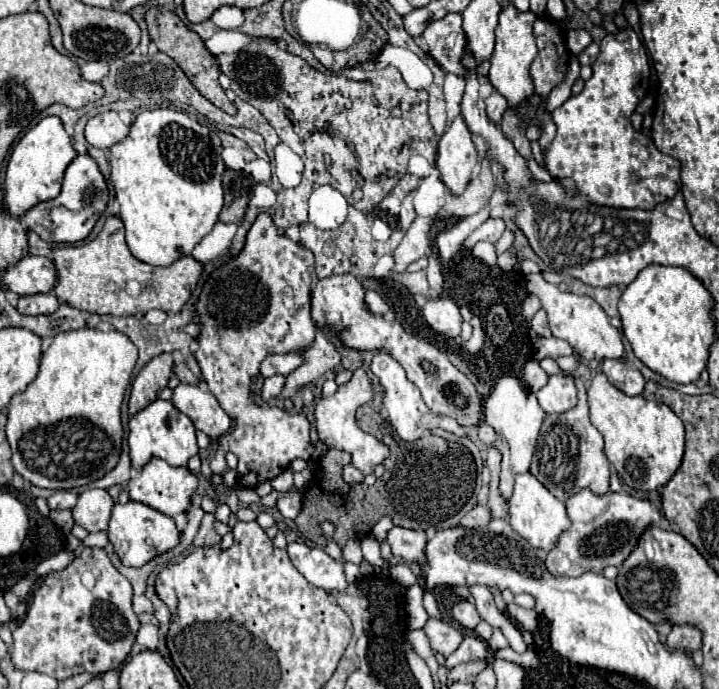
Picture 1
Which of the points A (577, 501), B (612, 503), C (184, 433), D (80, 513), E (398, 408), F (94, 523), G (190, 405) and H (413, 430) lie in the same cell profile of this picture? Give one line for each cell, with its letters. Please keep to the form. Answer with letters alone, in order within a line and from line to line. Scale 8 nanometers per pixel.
A B
C
D F
E H
G

